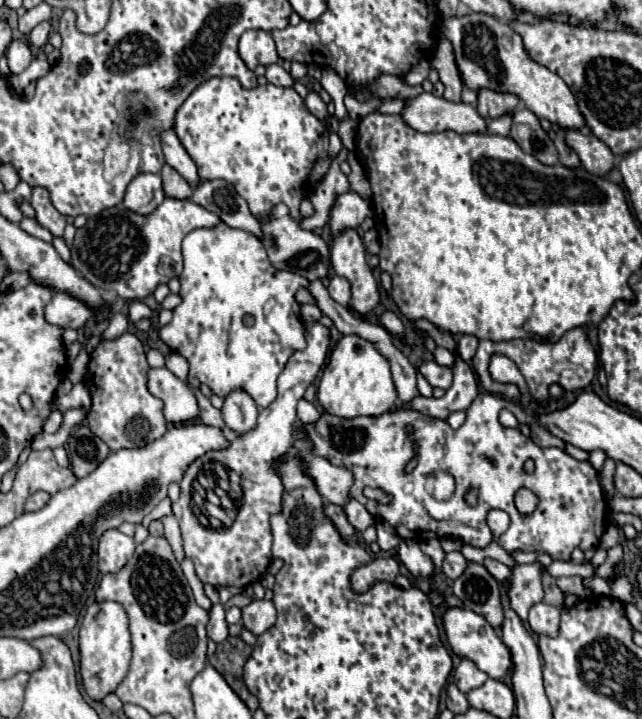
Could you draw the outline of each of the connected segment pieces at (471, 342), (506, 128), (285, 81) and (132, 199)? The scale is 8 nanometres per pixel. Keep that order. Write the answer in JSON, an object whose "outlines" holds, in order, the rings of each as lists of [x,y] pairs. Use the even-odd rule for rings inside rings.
{"outlines":[[[[468,334],[460,336],[460,340],[458,340],[458,356],[460,356],[466,364],[470,364],[476,348],[478,348],[478,338],[476,338],[476,336],[468,336]]],[[[512,114],[500,116],[500,118],[488,122],[488,132],[490,134],[500,134],[500,136],[504,134],[504,136],[508,136],[510,134],[510,126],[512,126]]],[[[270,64],[266,66],[266,78],[268,82],[276,84],[276,86],[292,86],[292,76],[280,66],[280,64]]],[[[138,174],[126,188],[124,206],[136,214],[150,214],[158,204],[162,204],[162,180],[158,174]]]]}

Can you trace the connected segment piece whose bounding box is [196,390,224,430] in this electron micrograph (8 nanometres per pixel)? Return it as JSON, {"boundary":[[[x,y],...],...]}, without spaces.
{"boundary":[[[196,390],[196,398],[198,398],[198,404],[200,404],[200,420],[208,426],[216,426],[216,428],[224,428],[224,420],[222,420],[222,412],[216,410],[210,400],[206,396],[200,394],[200,390]]]}

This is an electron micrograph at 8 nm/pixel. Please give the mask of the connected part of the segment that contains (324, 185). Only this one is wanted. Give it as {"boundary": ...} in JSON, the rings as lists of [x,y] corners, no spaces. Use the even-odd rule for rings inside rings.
{"boundary":[[[334,160],[328,174],[324,176],[324,180],[316,186],[316,190],[312,192],[310,200],[314,204],[314,214],[310,218],[302,218],[300,226],[304,230],[314,230],[314,228],[324,228],[328,218],[330,218],[330,208],[336,200],[336,196],[344,194],[344,192],[352,192],[348,178],[342,174],[342,170],[338,168],[338,162]]]}

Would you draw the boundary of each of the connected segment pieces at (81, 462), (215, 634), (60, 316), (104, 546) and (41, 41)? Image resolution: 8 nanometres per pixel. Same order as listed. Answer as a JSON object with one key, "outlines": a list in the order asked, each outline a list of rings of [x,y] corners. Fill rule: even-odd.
{"outlines":[[[[74,426],[68,438],[68,456],[72,464],[72,472],[78,478],[88,476],[88,472],[94,472],[102,460],[110,456],[108,446],[90,432],[88,426]]],[[[218,602],[218,604],[212,604],[212,608],[210,608],[210,620],[208,620],[208,626],[206,626],[206,630],[208,630],[208,636],[216,642],[216,644],[220,644],[220,642],[224,642],[226,638],[228,638],[228,622],[226,622],[226,618],[224,618],[224,606]]],[[[54,292],[52,300],[44,306],[44,318],[60,328],[80,330],[86,320],[92,318],[92,314],[94,312],[86,304],[64,292]]],[[[106,530],[100,538],[98,546],[98,570],[102,574],[108,572],[120,572],[124,564],[132,558],[132,552],[136,548],[136,542],[122,534],[120,530]]],[[[40,22],[38,26],[34,26],[28,34],[28,40],[32,46],[36,48],[42,48],[46,42],[48,42],[48,36],[50,36],[50,22]]]]}

